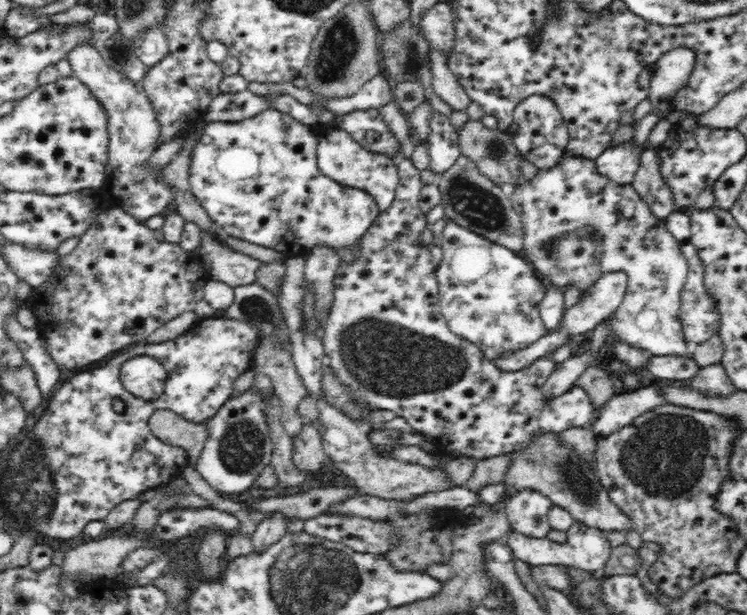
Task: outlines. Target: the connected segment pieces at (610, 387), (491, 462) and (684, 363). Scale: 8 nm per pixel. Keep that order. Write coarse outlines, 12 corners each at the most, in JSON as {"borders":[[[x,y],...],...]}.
{"borders":[[[590,366],[578,380],[596,410],[615,395],[608,372]],[[509,455],[477,461],[464,487],[477,493],[505,481]],[[653,356],[656,379],[687,381],[699,374],[692,356]]]}

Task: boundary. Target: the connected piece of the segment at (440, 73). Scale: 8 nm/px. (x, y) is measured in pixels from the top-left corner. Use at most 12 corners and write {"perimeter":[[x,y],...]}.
{"perimeter":[[428,52],[434,92],[453,110],[464,111],[471,98],[449,69],[447,55]]}

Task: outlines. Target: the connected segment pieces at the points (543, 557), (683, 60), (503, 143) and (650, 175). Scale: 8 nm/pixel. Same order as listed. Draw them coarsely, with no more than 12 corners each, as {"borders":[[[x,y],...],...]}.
{"borders":[[[574,521],[567,543],[505,537],[515,559],[531,566],[597,572],[612,545],[600,529]],[[684,46],[657,60],[649,99],[654,112],[672,110],[688,82],[694,54]],[[468,120],[461,154],[493,186],[522,184],[524,160],[509,132]],[[657,148],[641,154],[631,185],[665,219],[679,207]]]}

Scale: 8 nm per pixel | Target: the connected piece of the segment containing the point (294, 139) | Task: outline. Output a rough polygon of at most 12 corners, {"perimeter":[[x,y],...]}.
{"perimeter":[[275,108],[208,122],[190,188],[287,259],[359,248],[380,209]]}

